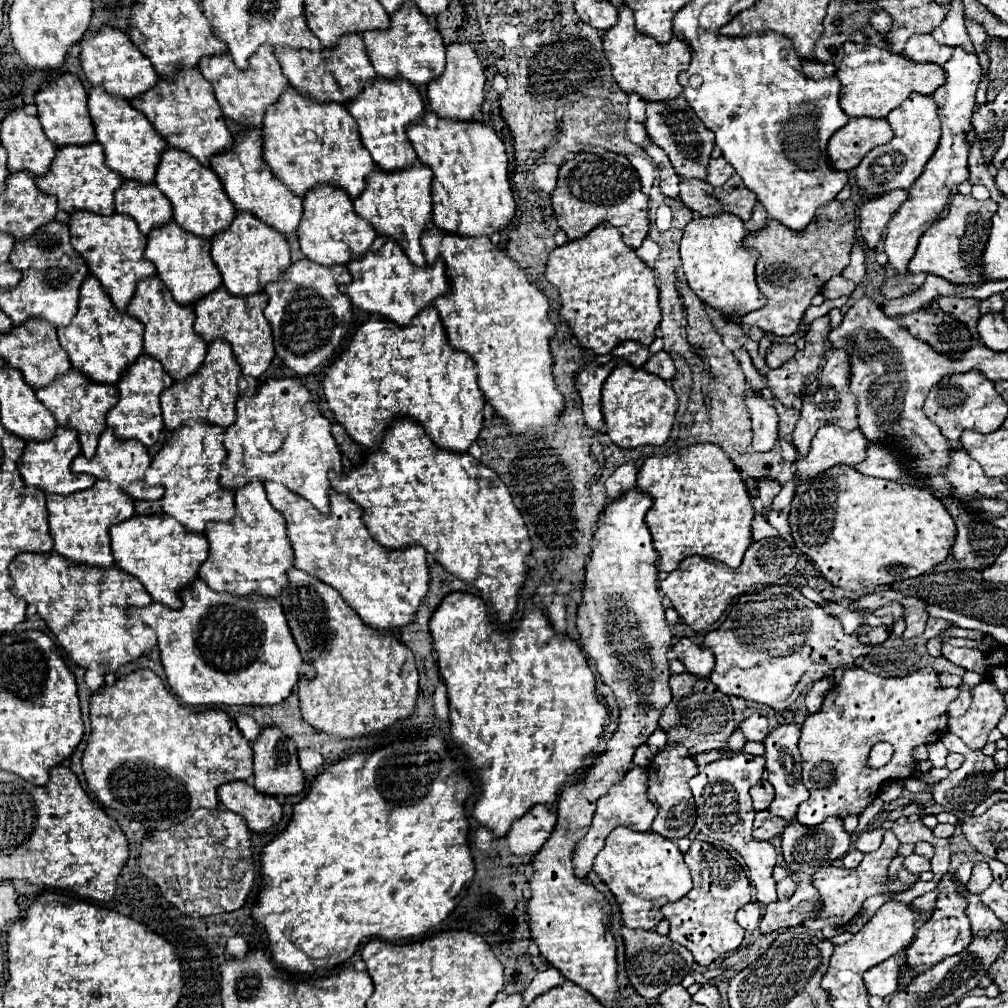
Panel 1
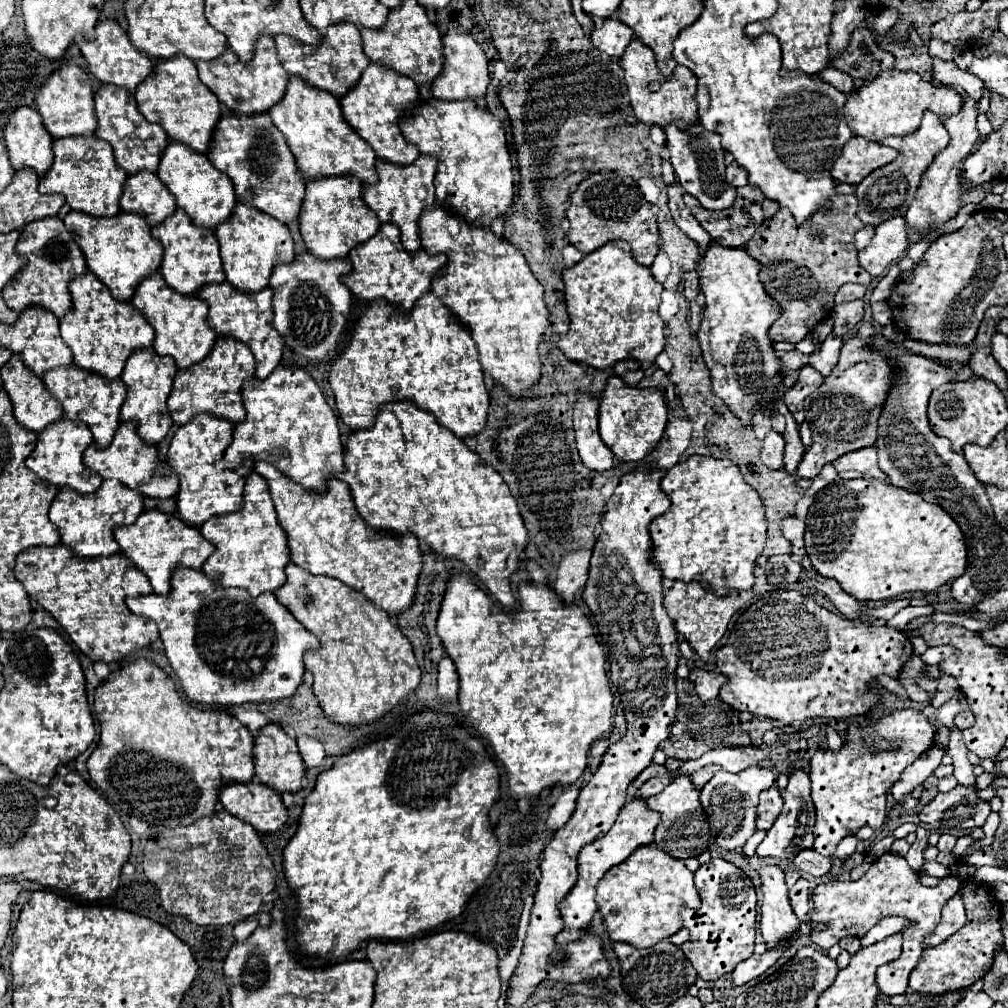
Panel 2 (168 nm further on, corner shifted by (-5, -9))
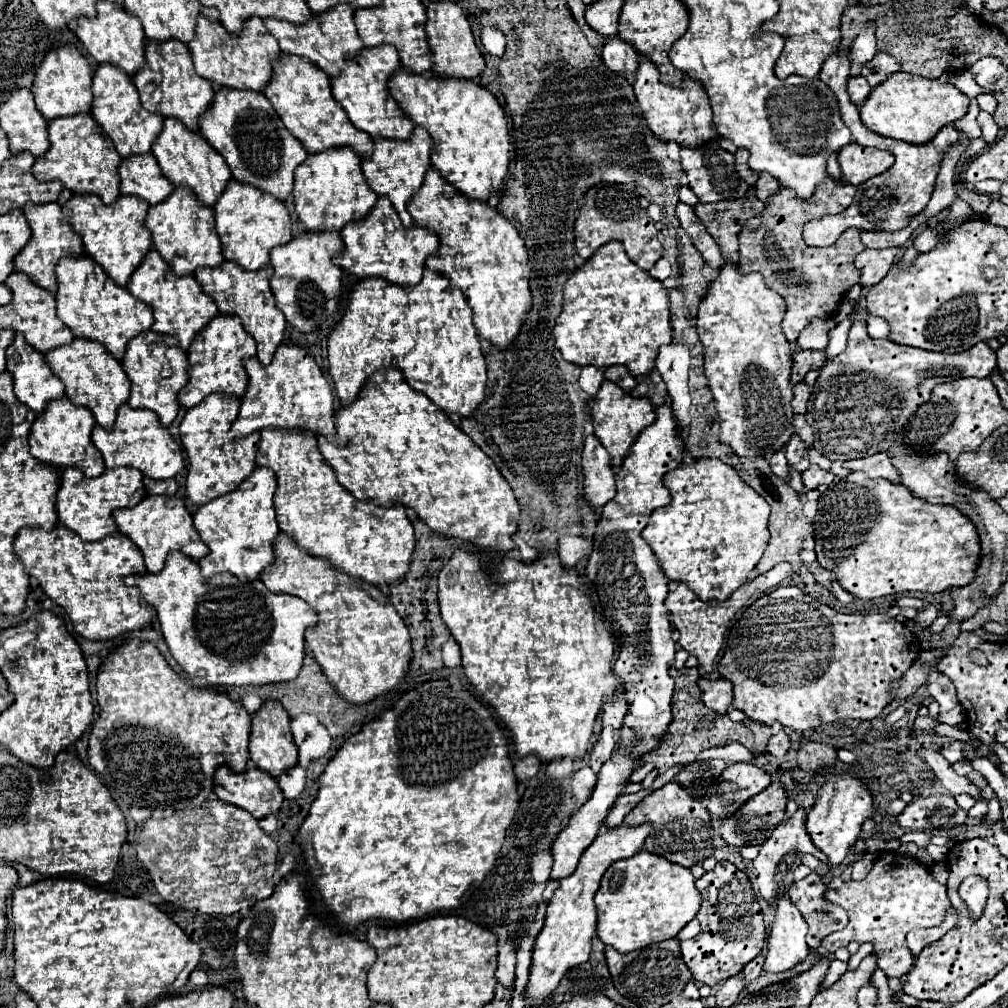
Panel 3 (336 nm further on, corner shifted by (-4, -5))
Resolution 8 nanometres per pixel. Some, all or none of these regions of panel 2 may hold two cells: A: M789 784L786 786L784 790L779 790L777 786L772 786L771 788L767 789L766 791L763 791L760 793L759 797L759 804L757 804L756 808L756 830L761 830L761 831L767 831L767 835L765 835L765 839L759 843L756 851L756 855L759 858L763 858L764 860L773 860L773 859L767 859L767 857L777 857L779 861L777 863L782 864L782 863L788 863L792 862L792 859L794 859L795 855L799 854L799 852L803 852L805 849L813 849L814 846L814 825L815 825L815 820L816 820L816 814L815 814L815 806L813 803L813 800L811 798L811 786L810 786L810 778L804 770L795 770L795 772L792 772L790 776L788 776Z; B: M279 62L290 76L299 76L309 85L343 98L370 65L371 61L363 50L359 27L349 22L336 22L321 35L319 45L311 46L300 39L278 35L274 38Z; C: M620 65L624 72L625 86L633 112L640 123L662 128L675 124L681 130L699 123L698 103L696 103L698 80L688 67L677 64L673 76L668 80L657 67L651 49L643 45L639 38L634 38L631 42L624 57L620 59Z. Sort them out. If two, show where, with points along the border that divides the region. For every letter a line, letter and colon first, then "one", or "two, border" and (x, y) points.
A: two, border (780, 790), (783, 806), (767, 831)
B: one
C: one

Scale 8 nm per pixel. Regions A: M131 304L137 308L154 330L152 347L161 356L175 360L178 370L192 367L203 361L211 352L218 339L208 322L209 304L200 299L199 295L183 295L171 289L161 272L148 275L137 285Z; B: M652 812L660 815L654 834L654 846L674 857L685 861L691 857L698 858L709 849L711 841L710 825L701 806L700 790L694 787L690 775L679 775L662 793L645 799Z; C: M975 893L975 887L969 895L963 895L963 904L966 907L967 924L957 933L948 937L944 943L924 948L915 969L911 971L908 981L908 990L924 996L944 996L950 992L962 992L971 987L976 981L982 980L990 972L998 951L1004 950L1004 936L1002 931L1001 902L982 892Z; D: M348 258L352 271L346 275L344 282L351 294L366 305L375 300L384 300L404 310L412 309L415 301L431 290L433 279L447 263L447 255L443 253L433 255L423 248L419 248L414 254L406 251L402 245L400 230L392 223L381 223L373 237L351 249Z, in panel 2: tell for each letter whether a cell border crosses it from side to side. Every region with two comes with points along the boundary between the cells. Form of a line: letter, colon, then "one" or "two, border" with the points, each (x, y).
A: one
B: one
C: one
D: one

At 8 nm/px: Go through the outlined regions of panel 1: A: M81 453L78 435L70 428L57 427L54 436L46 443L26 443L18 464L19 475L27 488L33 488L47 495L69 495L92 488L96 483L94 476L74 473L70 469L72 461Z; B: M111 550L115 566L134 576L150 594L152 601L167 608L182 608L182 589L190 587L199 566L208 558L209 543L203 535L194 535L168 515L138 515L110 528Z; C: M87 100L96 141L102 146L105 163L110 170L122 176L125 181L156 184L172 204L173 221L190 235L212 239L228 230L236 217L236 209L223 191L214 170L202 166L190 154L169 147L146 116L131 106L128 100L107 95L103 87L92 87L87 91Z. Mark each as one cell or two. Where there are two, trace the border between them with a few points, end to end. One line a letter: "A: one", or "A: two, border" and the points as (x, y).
A: one
B: one
C: two, border (168, 146), (161, 154), (153, 183)

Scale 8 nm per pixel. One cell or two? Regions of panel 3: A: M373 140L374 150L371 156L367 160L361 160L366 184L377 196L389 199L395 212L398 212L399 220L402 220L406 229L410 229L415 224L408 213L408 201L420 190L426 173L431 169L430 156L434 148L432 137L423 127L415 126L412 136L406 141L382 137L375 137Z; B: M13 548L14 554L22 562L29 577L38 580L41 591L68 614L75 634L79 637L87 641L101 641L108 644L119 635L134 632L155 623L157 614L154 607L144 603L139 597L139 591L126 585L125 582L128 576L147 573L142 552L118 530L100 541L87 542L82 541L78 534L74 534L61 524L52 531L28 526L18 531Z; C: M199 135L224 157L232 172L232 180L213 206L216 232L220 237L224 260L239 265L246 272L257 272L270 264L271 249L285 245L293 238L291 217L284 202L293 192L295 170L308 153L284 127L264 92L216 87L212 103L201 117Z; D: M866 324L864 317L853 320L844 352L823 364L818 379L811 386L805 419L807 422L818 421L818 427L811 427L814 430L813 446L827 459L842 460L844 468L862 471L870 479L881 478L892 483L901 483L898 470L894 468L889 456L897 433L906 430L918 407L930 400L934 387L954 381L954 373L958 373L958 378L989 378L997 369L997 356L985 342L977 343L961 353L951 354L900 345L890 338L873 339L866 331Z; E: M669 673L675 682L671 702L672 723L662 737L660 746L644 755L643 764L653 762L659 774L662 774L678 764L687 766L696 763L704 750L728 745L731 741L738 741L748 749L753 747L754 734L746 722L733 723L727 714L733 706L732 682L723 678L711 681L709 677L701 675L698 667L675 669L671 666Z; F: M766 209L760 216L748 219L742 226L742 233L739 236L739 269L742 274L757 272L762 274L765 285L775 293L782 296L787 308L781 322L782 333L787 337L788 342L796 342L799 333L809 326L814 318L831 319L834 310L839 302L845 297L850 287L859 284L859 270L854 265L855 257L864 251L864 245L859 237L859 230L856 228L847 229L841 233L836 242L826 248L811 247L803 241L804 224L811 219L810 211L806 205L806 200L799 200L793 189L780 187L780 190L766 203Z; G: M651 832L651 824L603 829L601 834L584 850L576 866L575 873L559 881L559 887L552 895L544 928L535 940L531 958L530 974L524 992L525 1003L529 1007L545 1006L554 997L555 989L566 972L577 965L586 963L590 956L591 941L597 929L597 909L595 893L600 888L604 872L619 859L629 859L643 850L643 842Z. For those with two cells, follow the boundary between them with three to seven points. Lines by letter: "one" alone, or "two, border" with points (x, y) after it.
A: one
B: one
C: two, border (233, 178), (269, 192), (283, 202)
D: two, border (888, 452), (884, 450), (876, 451), (869, 455), (847, 459), (842, 462)
E: two, border (702, 675), (697, 680), (701, 701), (713, 711), (726, 714)
F: one
G: one

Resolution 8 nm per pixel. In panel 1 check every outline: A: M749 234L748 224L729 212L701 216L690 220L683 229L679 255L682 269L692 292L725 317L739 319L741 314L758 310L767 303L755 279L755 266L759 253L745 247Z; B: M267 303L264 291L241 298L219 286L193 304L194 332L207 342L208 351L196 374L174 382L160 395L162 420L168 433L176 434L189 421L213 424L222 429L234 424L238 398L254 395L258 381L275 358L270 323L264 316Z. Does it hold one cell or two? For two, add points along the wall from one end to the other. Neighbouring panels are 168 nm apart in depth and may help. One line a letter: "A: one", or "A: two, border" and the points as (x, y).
A: one
B: two, border (207, 344), (219, 338), (225, 341), (230, 346), (240, 371), (246, 376), (258, 380)

